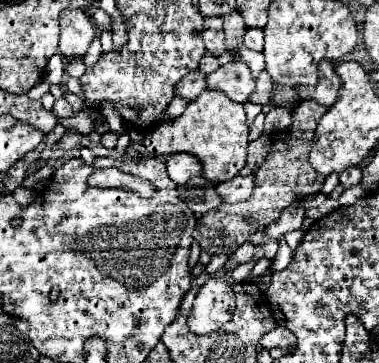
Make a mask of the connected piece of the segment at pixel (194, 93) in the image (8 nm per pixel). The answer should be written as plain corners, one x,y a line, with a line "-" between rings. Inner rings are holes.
192,71
176,83
176,97
194,101
202,89
204,89
204,75
198,71

